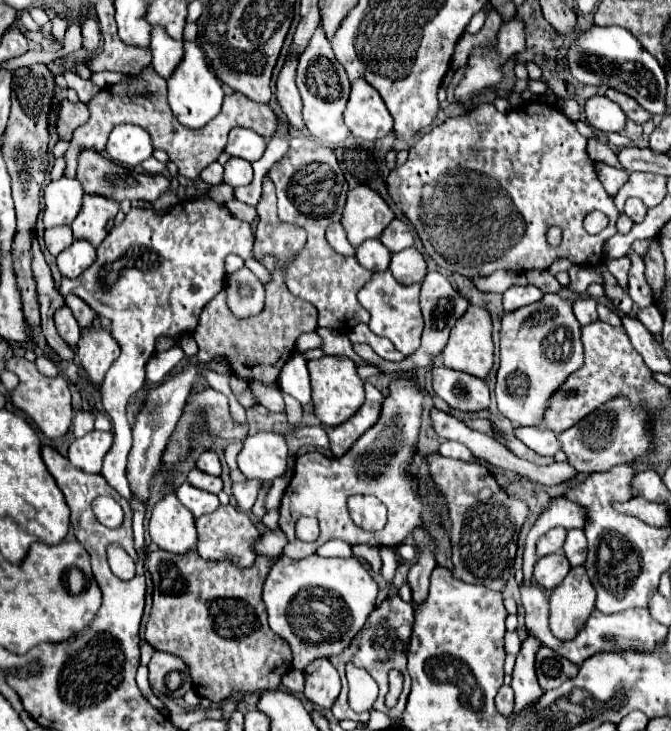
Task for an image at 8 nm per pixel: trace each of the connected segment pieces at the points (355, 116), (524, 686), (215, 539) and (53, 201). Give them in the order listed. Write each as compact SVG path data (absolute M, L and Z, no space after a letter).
M357 79L351 85L351 95L343 115L345 125L357 139L377 141L393 131L393 119L383 99L379 99L377 91L369 83L363 83L363 79Z
M527 637L517 655L517 663L513 669L513 681L511 681L511 687L515 691L513 715L519 715L523 709L535 705L539 697L543 695L543 689L539 687L537 675L535 675L535 653L539 645L541 643L535 637Z
M225 505L225 507L219 507L217 511L213 511L211 515L199 517L195 523L197 523L197 533L199 533L197 553L205 561L231 561L237 567L253 567L255 553L253 553L251 545L259 537L259 531L255 529L255 525L251 523L251 519L245 511L241 511L233 505Z
M61 177L51 181L45 187L45 211L43 211L43 225L57 227L57 225L71 225L73 219L81 211L83 189L77 179Z

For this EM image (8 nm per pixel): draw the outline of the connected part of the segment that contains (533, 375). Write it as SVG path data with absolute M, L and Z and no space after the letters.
M547 293L537 303L519 307L503 317L501 325L501 365L497 369L495 399L499 411L515 427L541 425L547 399L557 387L583 365L583 345L579 323L571 303L557 293Z

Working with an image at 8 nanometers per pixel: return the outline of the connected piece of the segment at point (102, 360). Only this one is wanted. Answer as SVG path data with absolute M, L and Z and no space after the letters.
M89 327L81 331L77 357L87 377L95 385L101 385L105 379L105 373L119 357L119 345L115 343L115 339L111 339L111 333L107 329Z

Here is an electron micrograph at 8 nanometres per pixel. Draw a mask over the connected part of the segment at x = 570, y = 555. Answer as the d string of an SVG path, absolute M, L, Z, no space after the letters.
M569 529L567 531L567 539L563 545L563 553L569 559L571 567L583 565L585 557L587 557L587 541L581 529Z

